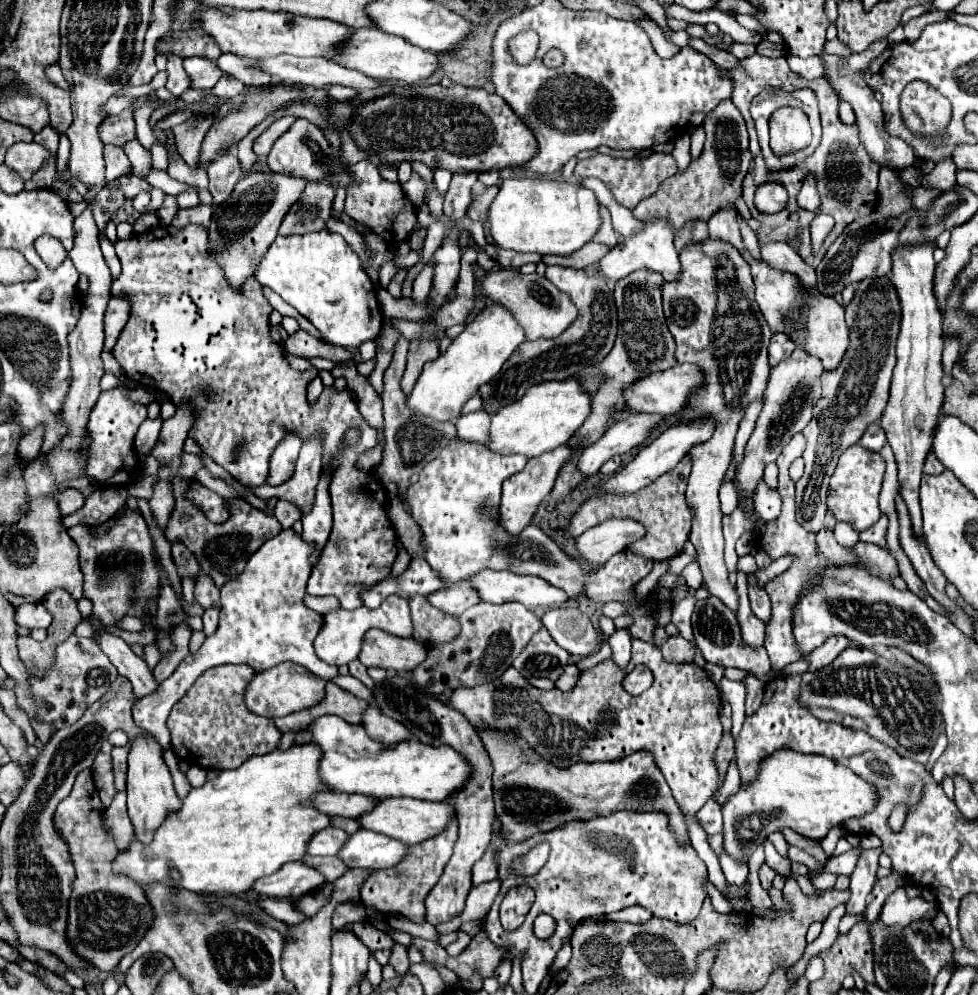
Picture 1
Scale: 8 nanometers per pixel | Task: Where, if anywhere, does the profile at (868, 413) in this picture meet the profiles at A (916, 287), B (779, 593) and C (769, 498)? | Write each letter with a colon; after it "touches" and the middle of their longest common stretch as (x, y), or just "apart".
A: touches (895, 344)
B: touches (795, 512)
C: apart

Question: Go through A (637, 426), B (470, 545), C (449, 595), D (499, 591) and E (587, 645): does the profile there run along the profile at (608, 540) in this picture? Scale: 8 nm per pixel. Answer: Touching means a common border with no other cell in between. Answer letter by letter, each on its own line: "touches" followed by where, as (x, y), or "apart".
A: apart
B: touches (603, 564)
C: apart
D: apart
E: apart

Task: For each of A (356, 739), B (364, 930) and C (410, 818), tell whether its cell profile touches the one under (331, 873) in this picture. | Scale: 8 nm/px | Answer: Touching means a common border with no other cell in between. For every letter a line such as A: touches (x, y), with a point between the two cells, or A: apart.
A: apart
B: apart
C: apart

